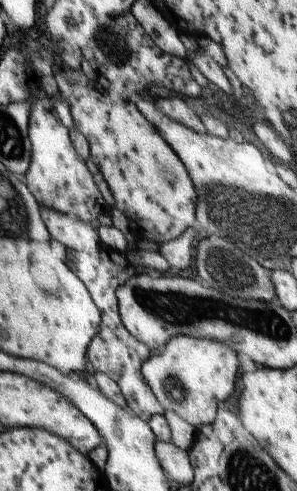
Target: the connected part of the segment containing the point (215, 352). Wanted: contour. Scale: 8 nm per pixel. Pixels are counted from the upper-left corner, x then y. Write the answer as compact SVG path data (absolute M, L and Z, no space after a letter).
M175 336L143 362L141 373L165 410L179 414L198 429L215 422L219 401L231 397L239 375L239 361L235 351L217 340Z

